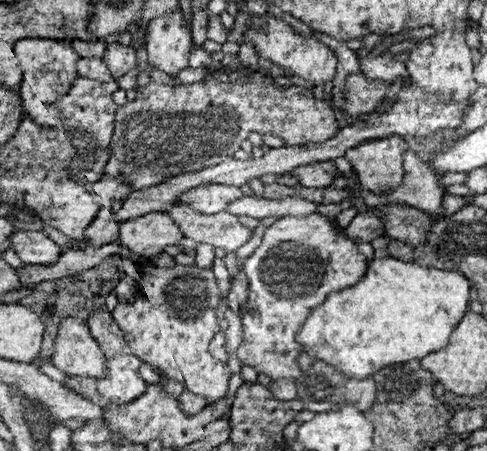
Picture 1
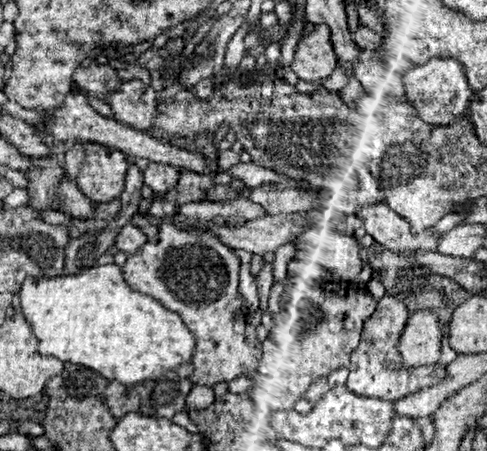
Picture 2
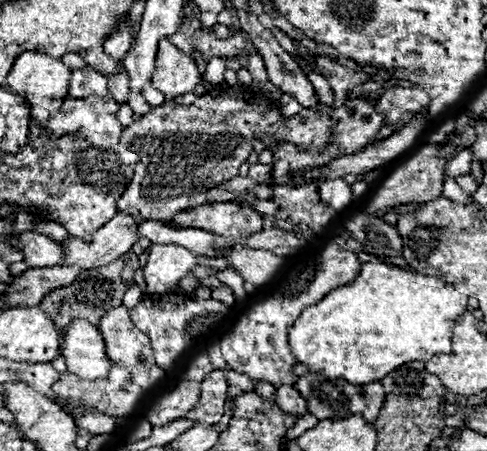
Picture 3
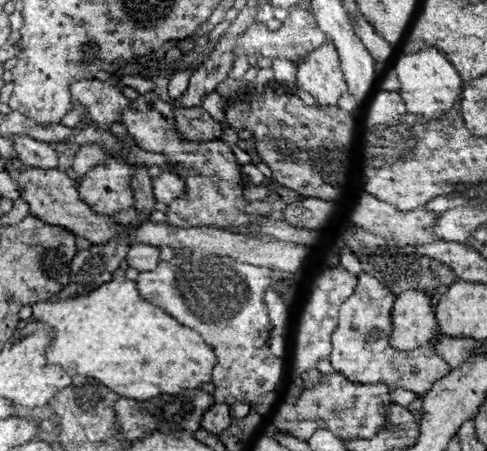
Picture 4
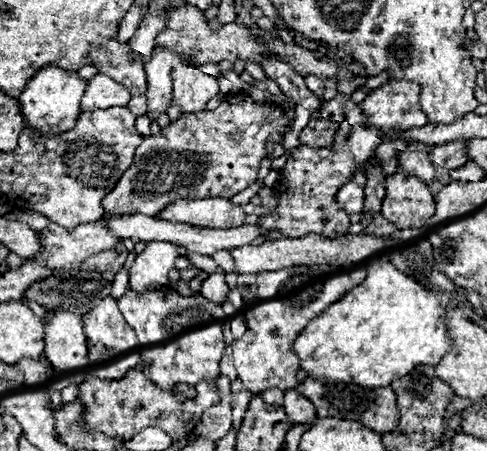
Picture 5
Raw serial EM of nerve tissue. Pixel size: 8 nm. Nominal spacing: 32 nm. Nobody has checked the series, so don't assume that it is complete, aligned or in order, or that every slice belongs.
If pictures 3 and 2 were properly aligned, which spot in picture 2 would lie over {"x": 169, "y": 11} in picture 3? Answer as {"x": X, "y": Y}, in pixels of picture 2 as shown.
{"x": 317, "y": 0}

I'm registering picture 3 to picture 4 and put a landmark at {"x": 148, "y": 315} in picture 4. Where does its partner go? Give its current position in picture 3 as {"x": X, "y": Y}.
{"x": 347, "y": 296}

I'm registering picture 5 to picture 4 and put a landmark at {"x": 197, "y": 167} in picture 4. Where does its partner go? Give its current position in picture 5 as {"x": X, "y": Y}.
{"x": 321, "y": 175}

